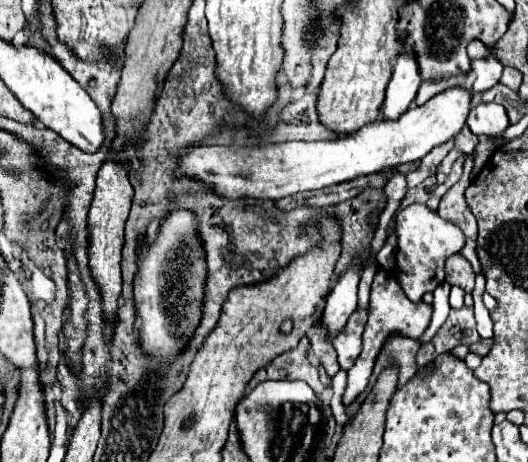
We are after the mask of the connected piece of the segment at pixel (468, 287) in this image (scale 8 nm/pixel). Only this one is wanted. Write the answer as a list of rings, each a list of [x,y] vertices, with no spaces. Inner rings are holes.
[[[454,255],[446,261],[446,281],[450,285],[462,287],[466,293],[472,293],[474,289],[474,271],[468,261],[464,261],[462,255]]]

